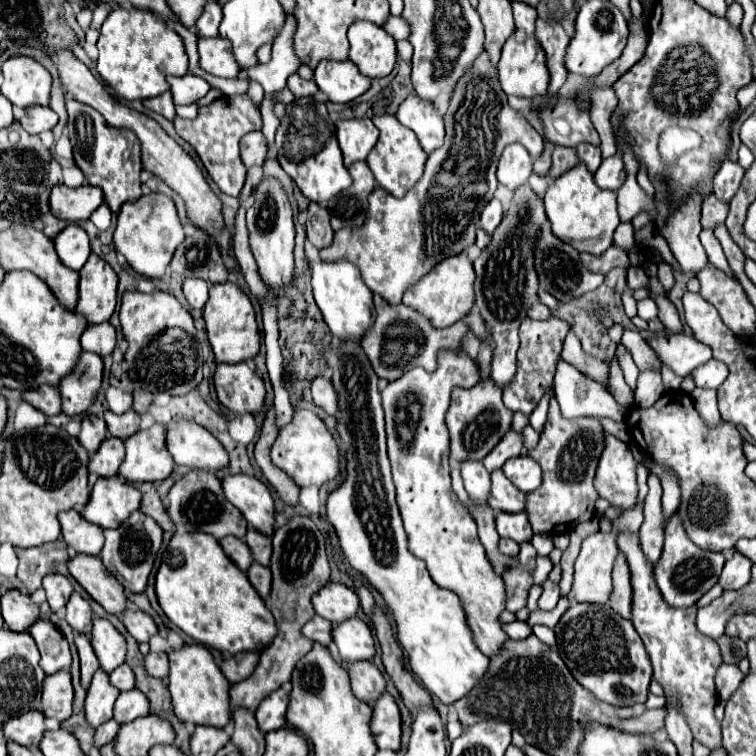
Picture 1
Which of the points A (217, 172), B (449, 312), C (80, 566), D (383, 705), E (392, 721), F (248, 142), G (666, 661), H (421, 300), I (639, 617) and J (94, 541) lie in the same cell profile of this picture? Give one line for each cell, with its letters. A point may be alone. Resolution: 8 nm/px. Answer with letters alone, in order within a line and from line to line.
A
B H
C
D E
F
G I
J

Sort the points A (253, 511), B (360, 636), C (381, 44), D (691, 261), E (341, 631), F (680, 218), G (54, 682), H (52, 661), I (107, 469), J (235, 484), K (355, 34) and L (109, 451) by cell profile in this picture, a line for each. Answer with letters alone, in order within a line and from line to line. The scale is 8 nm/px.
A J
B E
C K
D F
G
H
I L

